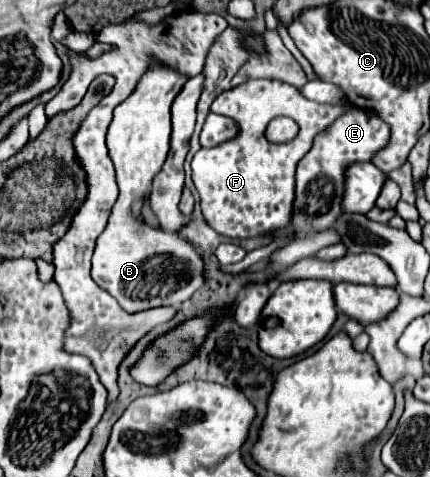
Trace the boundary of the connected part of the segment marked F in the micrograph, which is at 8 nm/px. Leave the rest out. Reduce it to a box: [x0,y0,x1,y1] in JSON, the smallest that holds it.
[191,79,345,239]

